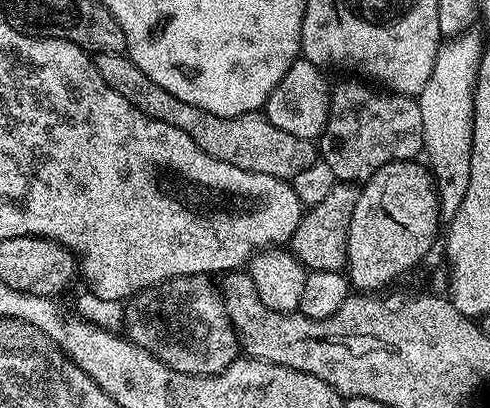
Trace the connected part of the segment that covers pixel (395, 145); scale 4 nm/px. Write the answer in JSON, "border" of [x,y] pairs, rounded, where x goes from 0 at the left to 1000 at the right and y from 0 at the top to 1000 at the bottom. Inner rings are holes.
{"border":[[[739,199],[714,201],[722,203],[698,203],[676,221],[669,297],[645,350],[655,397],[665,400],[669,414],[678,414],[684,441],[737,451],[757,439],[767,414],[776,414],[786,400],[806,400],[810,390],[851,392],[865,370],[857,257],[851,240],[835,233],[806,233],[786,218],[765,218]]]}

